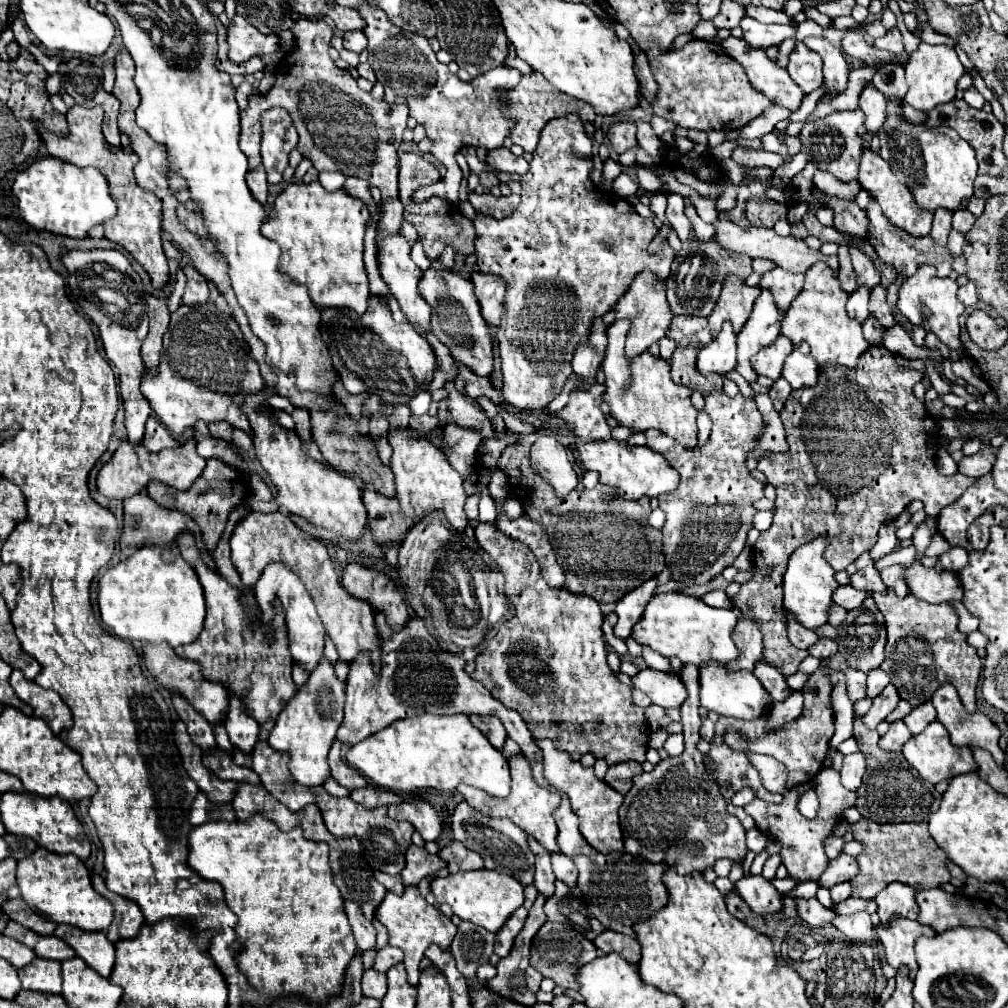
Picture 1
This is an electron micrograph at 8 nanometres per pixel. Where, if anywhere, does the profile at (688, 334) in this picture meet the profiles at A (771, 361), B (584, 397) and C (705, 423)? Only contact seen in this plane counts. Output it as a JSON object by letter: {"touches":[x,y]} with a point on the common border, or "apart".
{"A":"apart","B":"apart","C":"apart"}

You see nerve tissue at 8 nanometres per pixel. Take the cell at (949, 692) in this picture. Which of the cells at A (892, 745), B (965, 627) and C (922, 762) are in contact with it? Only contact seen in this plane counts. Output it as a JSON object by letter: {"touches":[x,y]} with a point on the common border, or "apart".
{"A":"apart","B":"apart","C":{"touches":[950,737]}}

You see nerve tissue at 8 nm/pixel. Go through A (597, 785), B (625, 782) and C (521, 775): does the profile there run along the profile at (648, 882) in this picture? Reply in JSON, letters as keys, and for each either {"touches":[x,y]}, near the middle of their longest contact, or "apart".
{"A":{"touches":[579,830]},"B":"apart","C":{"touches":[555,821]}}

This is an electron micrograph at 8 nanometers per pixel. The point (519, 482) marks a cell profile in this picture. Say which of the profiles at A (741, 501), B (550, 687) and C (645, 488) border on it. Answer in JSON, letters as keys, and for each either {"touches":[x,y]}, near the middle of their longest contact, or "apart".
{"A":{"touches":[662,548]},"B":{"touches":[584,594]},"C":{"touches":[630,499]}}

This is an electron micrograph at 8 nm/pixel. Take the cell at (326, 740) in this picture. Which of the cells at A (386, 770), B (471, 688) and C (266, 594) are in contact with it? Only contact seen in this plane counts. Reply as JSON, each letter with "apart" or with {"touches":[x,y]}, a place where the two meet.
{"A":"apart","B":{"touches":[343,711]},"C":{"touches":[317,665]}}

